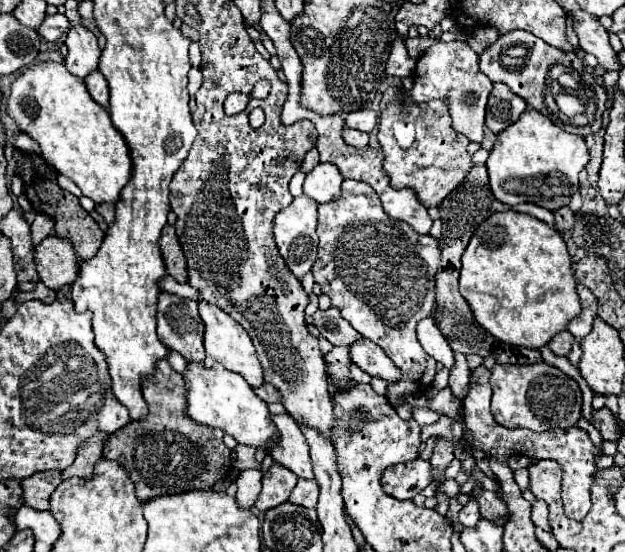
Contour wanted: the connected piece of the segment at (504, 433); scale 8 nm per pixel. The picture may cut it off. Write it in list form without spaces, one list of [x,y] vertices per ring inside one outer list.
[[[478,366],[476,370],[471,372],[470,390],[468,395],[462,401],[463,420],[468,430],[468,434],[472,436],[472,440],[468,440],[466,436],[462,438],[462,444],[466,448],[476,448],[484,454],[492,456],[514,456],[514,454],[524,454],[524,456],[532,456],[536,460],[558,460],[562,470],[564,470],[564,502],[566,502],[566,516],[572,520],[584,520],[584,516],[590,512],[590,486],[592,486],[592,476],[596,472],[596,464],[594,458],[600,452],[600,448],[596,448],[592,444],[592,440],[588,438],[588,432],[572,426],[572,428],[556,428],[556,430],[546,430],[546,432],[532,432],[532,430],[522,430],[522,428],[504,428],[500,426],[490,412],[490,398],[492,398],[492,390],[490,390],[490,370],[486,370],[484,366]]]

